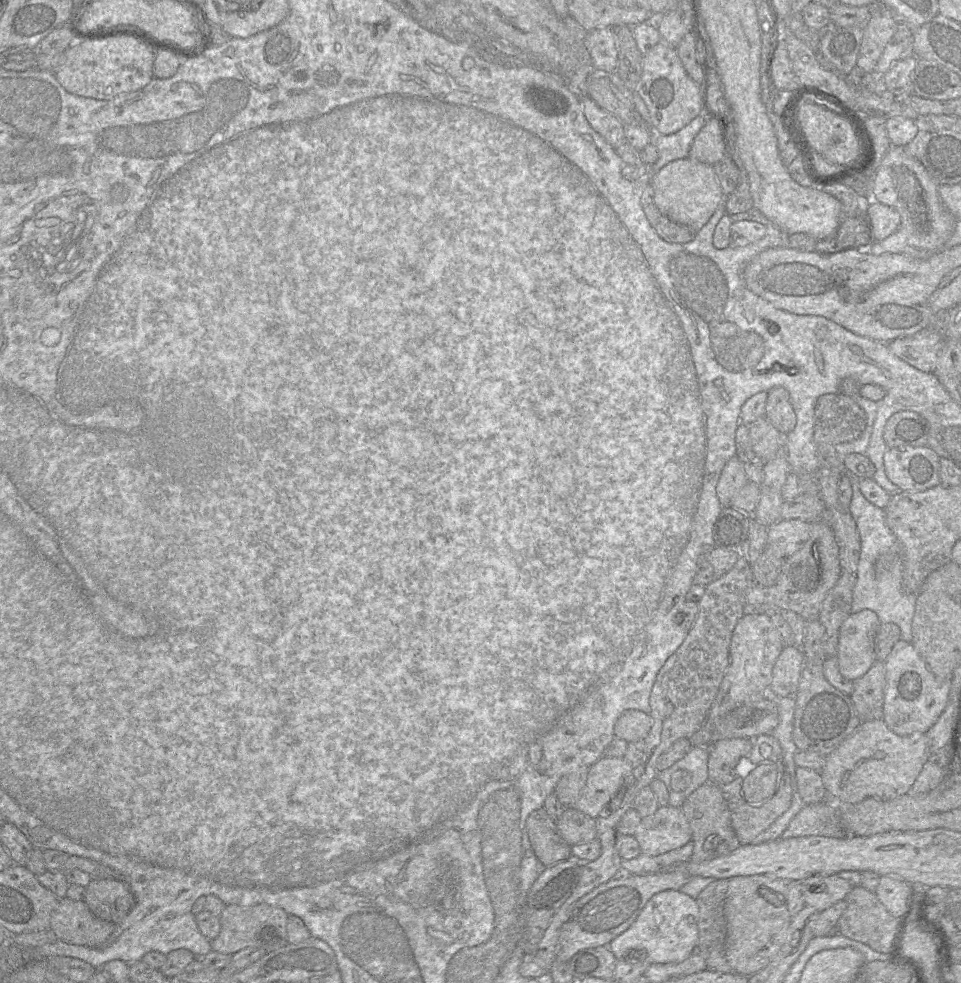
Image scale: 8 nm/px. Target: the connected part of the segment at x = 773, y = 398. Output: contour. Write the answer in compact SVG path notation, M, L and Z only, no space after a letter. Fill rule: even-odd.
M774 387L767 392L765 417L783 435L795 428L796 414L785 388Z

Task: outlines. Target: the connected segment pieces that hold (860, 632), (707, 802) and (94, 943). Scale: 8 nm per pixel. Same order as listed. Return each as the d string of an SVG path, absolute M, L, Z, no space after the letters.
M863 610L843 623L838 645L838 666L844 678L855 681L876 661L874 640L881 622L872 610Z
M708 782L693 791L683 802L681 810L685 814L691 831L693 853L689 861L701 863L728 855L735 851L740 842L731 825L730 812L718 785Z
M61 898L50 917L56 939L69 944L104 948L120 934L118 924L97 918L83 901Z

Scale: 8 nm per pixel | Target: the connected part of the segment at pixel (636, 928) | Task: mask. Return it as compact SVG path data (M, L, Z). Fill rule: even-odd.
M680 890L658 892L648 900L633 924L611 941L609 948L618 961L626 959L650 964L681 963L697 952L698 920L699 907L695 898ZM639 953L644 954L643 959L640 959Z

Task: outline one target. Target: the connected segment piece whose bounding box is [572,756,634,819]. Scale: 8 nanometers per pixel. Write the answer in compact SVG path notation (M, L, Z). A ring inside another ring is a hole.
M603 756L590 766L586 784L572 808L591 818L608 817L608 804L624 787L633 765L625 758Z

